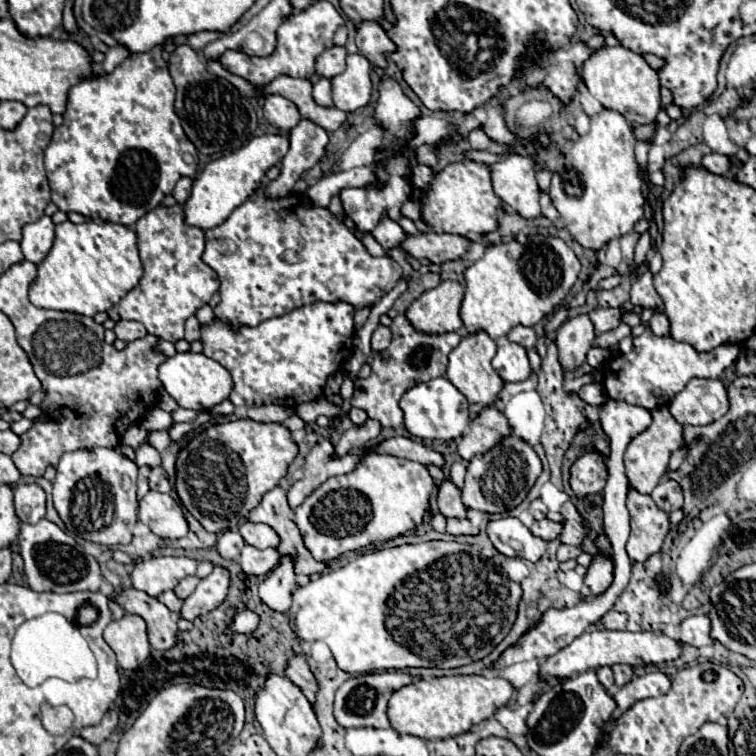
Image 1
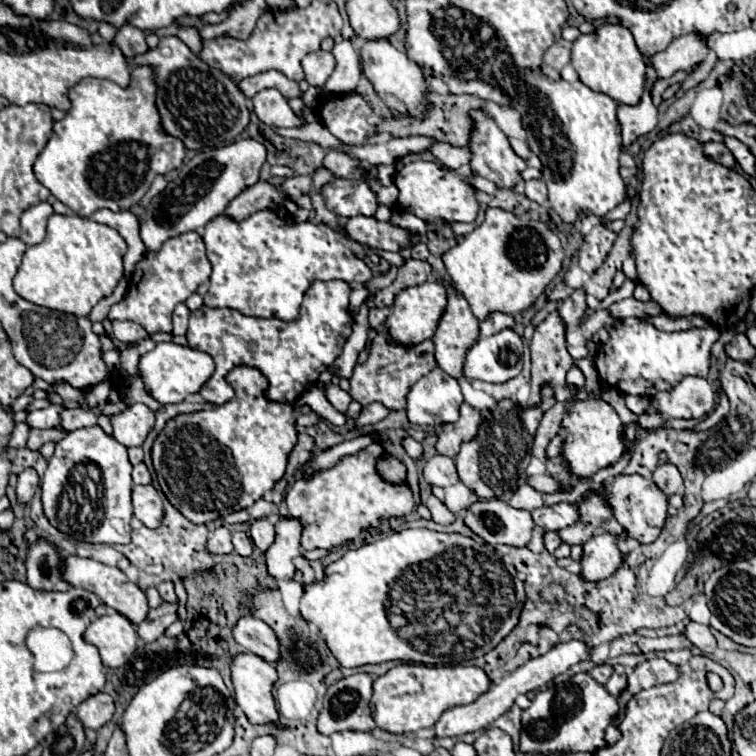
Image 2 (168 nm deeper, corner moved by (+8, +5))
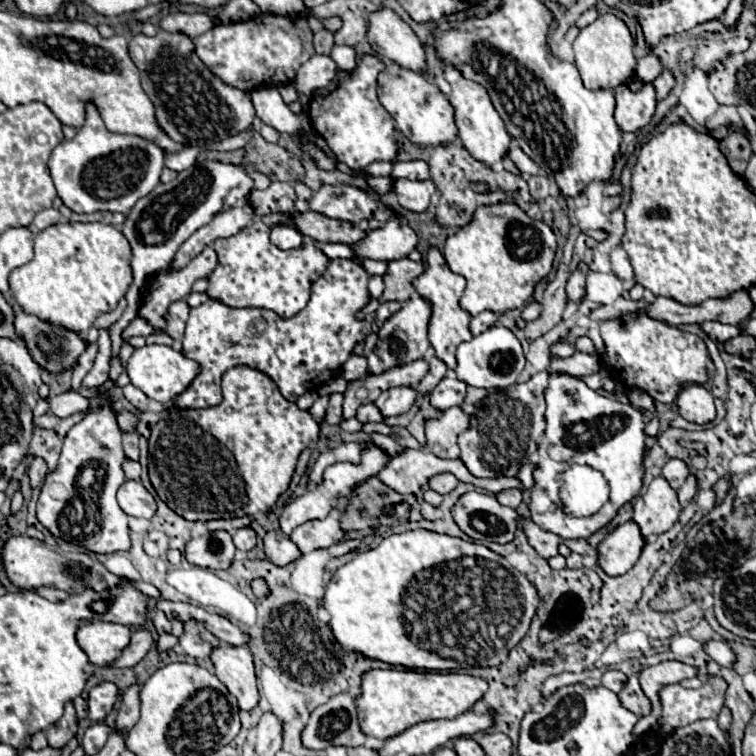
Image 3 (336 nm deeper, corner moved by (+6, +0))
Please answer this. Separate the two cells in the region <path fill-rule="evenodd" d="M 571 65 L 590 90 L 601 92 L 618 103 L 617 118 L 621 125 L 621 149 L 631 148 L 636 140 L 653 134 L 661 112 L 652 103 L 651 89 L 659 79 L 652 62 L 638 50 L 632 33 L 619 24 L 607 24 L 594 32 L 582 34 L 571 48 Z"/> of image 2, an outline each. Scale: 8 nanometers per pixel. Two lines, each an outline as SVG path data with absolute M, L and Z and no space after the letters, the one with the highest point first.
M605 23L591 34L582 34L571 48L571 65L578 73L579 81L594 92L606 94L618 105L640 103L646 87L646 63L630 30L619 24Z
M652 62L646 63L646 87L640 103L636 106L619 104L617 108L617 118L621 125L621 149L631 148L636 140L653 134L657 127L661 112L652 103L651 89L659 79Z

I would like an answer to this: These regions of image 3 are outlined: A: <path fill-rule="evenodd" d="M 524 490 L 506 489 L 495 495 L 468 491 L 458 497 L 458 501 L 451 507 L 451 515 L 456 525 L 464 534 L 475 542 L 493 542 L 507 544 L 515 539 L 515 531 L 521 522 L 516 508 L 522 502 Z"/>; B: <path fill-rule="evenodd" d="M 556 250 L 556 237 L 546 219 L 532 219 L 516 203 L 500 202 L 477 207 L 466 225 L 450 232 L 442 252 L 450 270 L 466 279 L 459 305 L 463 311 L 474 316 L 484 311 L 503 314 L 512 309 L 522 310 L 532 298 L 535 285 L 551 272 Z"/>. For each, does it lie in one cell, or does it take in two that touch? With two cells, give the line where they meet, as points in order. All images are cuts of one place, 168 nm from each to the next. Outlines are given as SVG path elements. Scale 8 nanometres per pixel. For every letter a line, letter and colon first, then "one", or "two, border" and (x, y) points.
A: two, border (495, 495), (502, 504), (511, 506), (515, 510)
B: one

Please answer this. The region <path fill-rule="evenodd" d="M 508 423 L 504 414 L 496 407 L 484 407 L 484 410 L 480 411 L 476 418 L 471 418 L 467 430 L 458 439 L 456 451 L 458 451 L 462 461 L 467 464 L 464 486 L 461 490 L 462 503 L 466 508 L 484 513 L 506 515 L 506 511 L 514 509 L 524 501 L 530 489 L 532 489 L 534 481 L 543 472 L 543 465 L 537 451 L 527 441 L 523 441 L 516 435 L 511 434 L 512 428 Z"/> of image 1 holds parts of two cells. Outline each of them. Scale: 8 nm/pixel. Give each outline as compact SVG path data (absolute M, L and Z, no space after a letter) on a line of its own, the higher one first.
M484 407L476 418L471 418L467 430L458 439L458 455L470 462L475 455L486 453L512 432L504 414L496 407Z
M510 434L501 439L486 453L475 455L467 462L464 486L461 490L462 503L484 513L506 515L506 511L520 505L527 497L534 481L543 472L542 463L532 445Z

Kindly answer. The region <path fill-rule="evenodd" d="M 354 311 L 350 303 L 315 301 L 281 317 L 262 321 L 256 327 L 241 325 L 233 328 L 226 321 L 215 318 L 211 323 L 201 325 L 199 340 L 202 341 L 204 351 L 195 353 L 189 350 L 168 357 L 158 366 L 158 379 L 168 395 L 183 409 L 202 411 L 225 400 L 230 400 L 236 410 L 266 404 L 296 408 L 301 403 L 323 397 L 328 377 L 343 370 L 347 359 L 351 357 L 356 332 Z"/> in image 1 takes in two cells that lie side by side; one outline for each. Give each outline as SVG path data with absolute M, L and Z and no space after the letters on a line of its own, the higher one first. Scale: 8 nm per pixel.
M315 301L281 317L262 321L256 327L241 325L233 328L226 321L215 318L211 323L201 325L199 340L204 347L202 353L218 361L231 373L233 387L228 400L236 410L240 407L245 410L266 404L296 408L301 403L309 403L323 397L328 377L343 370L347 359L351 357L356 332L354 311L355 308L350 303Z
M191 350L177 352L173 357L168 357L160 363L158 379L168 395L176 401L178 407L189 410L202 411L228 400L233 387L231 373L223 365L206 357L204 353L195 353Z

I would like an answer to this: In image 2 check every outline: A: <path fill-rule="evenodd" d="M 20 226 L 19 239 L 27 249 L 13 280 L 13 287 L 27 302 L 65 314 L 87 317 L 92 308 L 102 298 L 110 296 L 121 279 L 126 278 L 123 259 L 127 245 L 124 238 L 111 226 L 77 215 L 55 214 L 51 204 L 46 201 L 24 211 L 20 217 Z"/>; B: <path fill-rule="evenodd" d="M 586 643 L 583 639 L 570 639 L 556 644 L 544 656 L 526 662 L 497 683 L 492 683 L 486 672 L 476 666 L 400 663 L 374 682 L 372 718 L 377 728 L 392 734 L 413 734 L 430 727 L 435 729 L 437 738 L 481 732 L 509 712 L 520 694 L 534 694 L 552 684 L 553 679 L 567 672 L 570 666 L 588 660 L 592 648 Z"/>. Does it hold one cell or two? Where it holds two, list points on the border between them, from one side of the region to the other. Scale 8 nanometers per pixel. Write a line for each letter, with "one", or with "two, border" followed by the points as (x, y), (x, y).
A: two, border (54, 214), (46, 222), (44, 237), (37, 243), (27, 247)
B: two, border (493, 683), (471, 702), (449, 707), (437, 719), (433, 727)

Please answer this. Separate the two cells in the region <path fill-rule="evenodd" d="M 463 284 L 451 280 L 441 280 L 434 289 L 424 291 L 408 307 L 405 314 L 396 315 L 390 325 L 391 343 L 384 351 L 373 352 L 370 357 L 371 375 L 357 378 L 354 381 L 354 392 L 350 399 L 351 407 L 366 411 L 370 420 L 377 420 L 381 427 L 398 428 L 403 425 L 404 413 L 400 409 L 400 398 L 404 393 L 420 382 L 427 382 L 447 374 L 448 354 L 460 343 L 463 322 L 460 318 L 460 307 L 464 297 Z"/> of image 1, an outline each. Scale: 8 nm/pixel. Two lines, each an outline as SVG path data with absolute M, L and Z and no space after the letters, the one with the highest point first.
M441 280L434 289L424 291L408 307L405 316L416 331L427 335L464 331L460 307L464 297L463 284Z
M405 314L396 315L390 325L391 343L384 351L373 352L370 357L371 375L354 381L351 407L366 411L370 420L377 420L381 427L398 428L403 425L404 413L400 409L400 398L420 382L427 382L447 374L448 354L460 343L462 333L427 335L416 331Z

